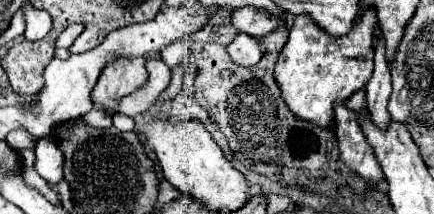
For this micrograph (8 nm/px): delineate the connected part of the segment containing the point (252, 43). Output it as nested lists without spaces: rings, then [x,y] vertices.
[[[238,33],[234,37],[234,41],[226,47],[230,59],[240,65],[240,67],[252,67],[260,61],[262,57],[262,47],[258,43],[258,39],[246,35],[246,33]]]

